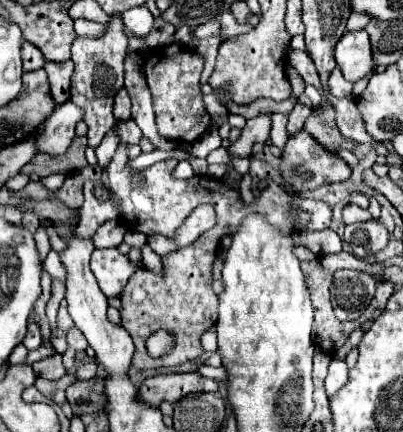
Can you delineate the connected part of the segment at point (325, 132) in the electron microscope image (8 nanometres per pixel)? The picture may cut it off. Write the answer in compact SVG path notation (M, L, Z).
M323 96L321 104L317 108L313 108L311 114L309 114L309 118L305 120L303 130L307 134L311 134L311 138L315 138L329 154L337 156L339 150L355 152L357 146L359 146L359 142L349 140L349 138L345 138L341 134L335 116L337 116L335 106L327 100L327 96Z

